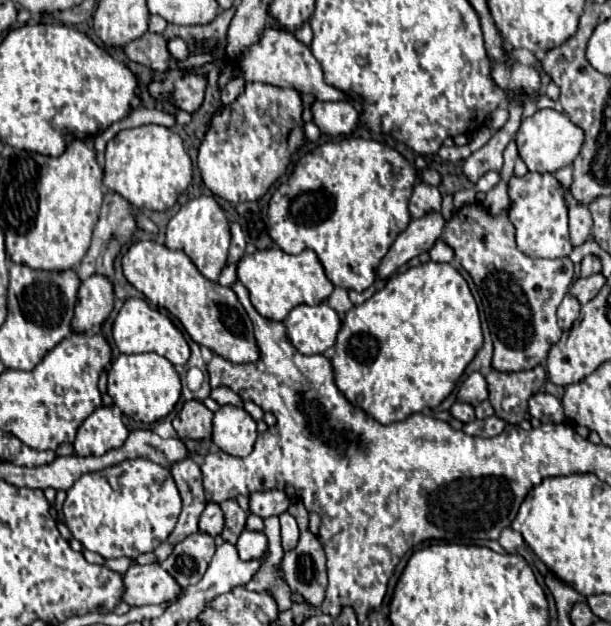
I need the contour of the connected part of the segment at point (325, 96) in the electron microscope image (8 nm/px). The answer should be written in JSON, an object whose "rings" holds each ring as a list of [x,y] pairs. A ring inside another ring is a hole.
{"rings":[[[267,27],[263,37],[259,39],[259,43],[251,45],[251,49],[247,49],[247,53],[243,53],[243,59],[239,61],[239,69],[241,69],[241,75],[245,81],[259,81],[259,83],[269,83],[269,85],[279,85],[279,87],[291,87],[299,93],[311,93],[319,101],[347,99],[345,93],[341,93],[339,89],[331,87],[323,81],[321,65],[311,55],[311,49],[305,47],[301,41],[297,41],[287,31],[275,31],[275,29]]]}

